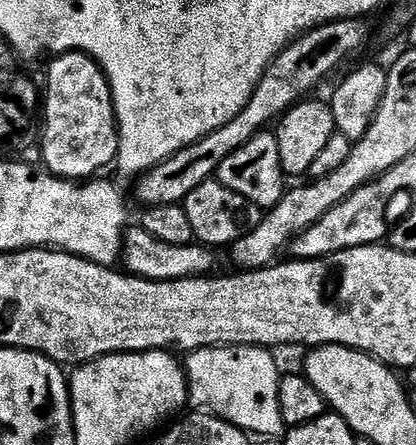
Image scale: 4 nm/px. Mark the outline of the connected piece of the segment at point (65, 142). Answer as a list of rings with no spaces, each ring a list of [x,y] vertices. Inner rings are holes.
[[[61,52],[54,57],[55,60],[47,68],[47,93],[43,96],[43,164],[48,173],[59,177],[60,180],[73,180],[76,182],[87,182],[90,176],[98,174],[102,168],[107,168],[116,163],[119,154],[119,130],[115,123],[115,107],[111,101],[111,87],[107,76],[98,62],[88,52]]]

